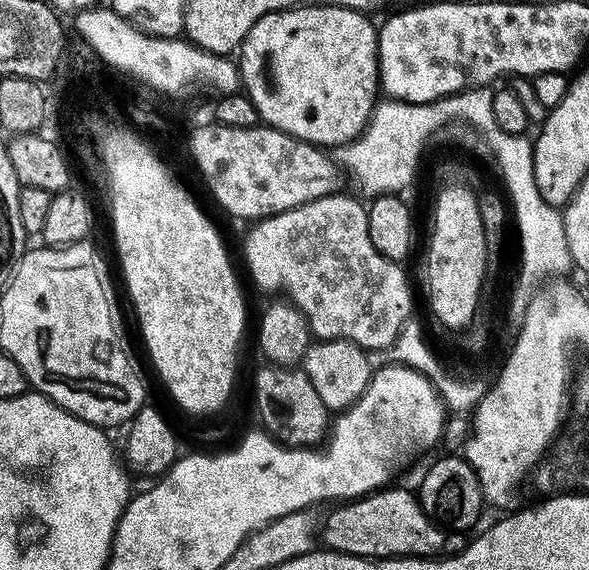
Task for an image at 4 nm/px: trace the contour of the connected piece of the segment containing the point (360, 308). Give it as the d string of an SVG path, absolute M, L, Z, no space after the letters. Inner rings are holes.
M336 194L305 202L293 210L264 216L250 225L243 240L243 256L255 284L263 292L282 294L301 310L311 327L312 337L320 340L348 340L358 348L390 349L403 329L412 319L411 288L407 276L396 261L385 258L369 238L367 208L351 196Z

